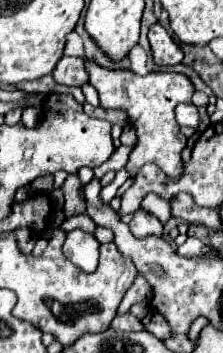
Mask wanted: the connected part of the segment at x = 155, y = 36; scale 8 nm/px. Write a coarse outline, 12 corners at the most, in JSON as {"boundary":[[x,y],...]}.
{"boundary":[[160,24],[150,26],[156,64],[180,64],[184,54]]}

